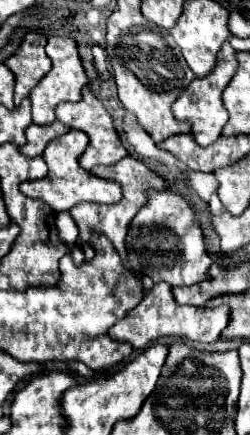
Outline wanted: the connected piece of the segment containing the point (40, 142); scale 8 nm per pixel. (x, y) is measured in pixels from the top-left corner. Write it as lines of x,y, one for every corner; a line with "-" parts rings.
55,120
51,125
43,126
31,123
25,131
27,143
20,148
20,151
29,157
39,156
52,139
60,137
69,130
69,127
58,120

